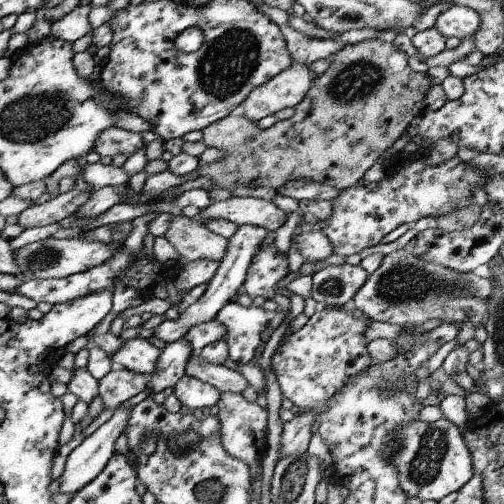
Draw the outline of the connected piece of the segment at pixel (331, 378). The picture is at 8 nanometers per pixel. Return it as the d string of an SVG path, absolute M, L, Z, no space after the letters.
M350 303L330 309L318 307L299 330L279 342L277 350L270 357L270 367L279 384L282 398L290 400L295 410L320 408L351 376L367 369L373 360L366 351L367 344L361 342L365 327L366 316Z

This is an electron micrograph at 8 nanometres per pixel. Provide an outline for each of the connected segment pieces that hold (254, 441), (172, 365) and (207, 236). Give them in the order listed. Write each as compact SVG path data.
M221 391L212 411L218 420L218 437L223 450L232 457L241 459L250 470L250 484L252 475L257 472L260 465L262 452L265 450L265 437L267 426L267 411L254 402L248 402L241 393L230 393Z
M183 338L166 343L154 362L151 382L146 384L149 396L171 388L184 375L184 364L189 360L191 353L193 351L189 343Z
M182 214L172 215L163 238L187 261L221 262L227 250L227 239L211 232L197 219Z

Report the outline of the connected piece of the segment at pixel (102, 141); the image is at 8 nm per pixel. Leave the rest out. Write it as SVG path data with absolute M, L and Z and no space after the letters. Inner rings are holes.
M107 127L97 134L93 141L92 150L101 156L115 158L116 154L129 156L139 147L145 148L147 144L141 140L139 133L132 133L118 129L117 127Z

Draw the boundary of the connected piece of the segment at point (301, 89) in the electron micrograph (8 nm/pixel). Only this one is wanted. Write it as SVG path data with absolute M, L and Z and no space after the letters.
M291 60L290 65L267 82L253 88L240 102L237 112L251 122L257 123L264 116L275 114L287 106L294 106L306 97L315 78L309 65Z

